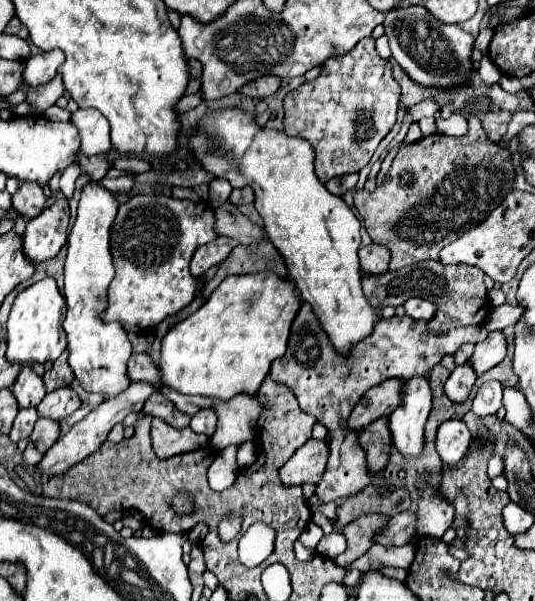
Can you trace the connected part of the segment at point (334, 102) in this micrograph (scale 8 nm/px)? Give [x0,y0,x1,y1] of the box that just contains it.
[284,39,400,183]

